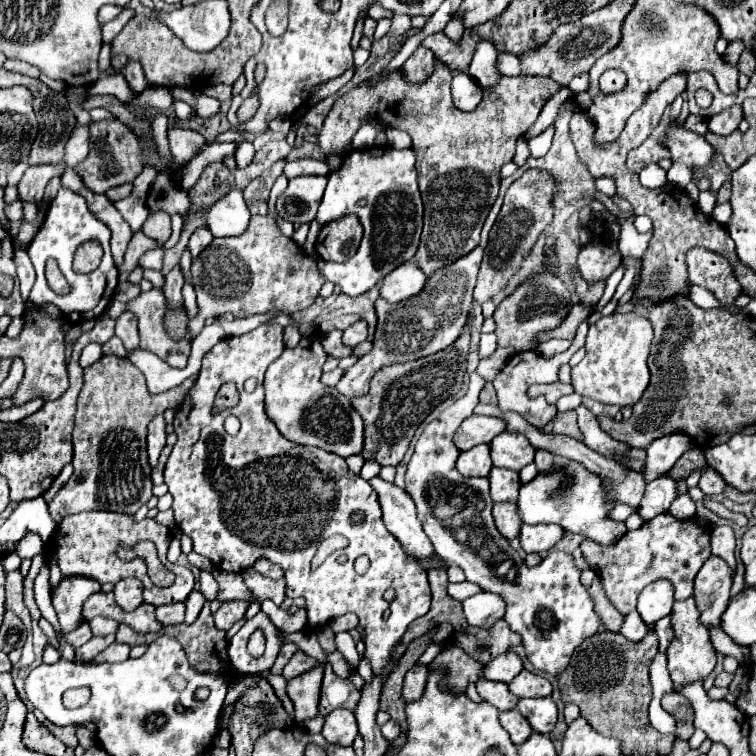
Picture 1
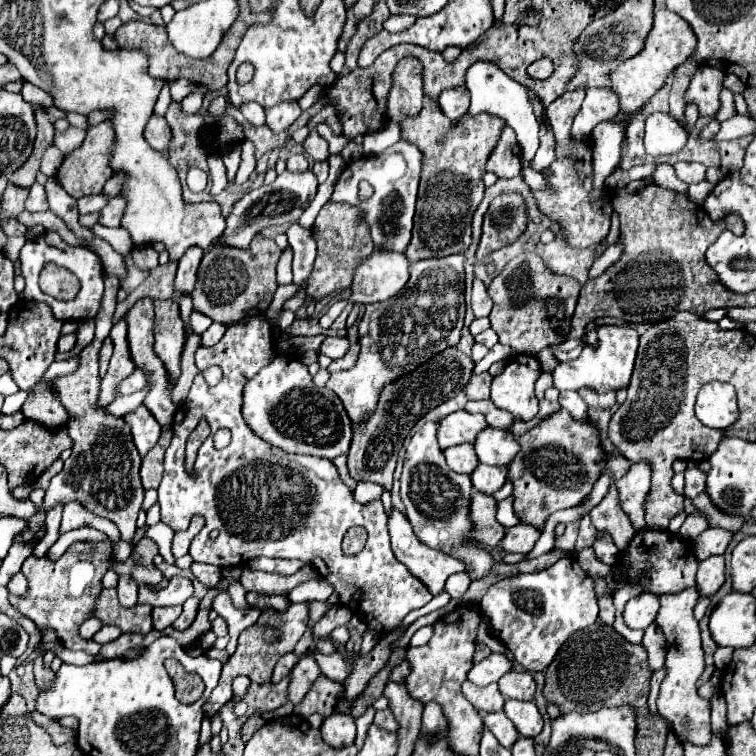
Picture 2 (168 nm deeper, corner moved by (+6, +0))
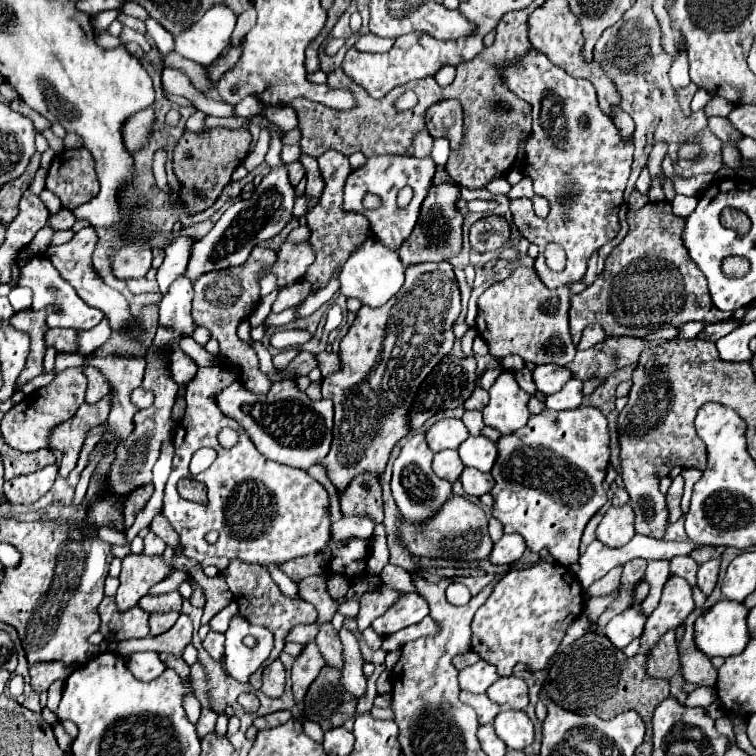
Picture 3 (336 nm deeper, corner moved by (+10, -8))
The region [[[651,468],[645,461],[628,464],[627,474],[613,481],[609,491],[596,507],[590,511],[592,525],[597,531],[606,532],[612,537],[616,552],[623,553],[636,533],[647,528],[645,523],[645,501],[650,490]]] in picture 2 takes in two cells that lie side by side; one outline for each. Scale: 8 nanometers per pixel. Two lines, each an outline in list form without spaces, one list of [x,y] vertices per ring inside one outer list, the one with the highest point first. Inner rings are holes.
[[[645,461],[628,464],[627,474],[613,481],[618,490],[620,509],[629,517],[635,533],[647,528],[645,501],[650,490],[651,468]]]
[[[613,483],[604,499],[592,508],[589,516],[597,531],[606,532],[612,537],[618,553],[623,553],[636,535],[629,517],[620,509],[618,490]]]

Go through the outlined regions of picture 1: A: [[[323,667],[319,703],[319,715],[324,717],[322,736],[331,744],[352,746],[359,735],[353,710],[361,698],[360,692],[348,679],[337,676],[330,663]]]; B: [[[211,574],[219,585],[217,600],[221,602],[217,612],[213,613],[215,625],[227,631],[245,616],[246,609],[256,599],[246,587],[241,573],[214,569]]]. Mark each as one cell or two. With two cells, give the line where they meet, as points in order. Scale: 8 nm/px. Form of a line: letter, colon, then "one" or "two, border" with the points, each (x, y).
A: two, border (352, 711), (336, 708), (324, 718)
B: two, border (221, 602), (240, 598), (247, 599), (250, 602)

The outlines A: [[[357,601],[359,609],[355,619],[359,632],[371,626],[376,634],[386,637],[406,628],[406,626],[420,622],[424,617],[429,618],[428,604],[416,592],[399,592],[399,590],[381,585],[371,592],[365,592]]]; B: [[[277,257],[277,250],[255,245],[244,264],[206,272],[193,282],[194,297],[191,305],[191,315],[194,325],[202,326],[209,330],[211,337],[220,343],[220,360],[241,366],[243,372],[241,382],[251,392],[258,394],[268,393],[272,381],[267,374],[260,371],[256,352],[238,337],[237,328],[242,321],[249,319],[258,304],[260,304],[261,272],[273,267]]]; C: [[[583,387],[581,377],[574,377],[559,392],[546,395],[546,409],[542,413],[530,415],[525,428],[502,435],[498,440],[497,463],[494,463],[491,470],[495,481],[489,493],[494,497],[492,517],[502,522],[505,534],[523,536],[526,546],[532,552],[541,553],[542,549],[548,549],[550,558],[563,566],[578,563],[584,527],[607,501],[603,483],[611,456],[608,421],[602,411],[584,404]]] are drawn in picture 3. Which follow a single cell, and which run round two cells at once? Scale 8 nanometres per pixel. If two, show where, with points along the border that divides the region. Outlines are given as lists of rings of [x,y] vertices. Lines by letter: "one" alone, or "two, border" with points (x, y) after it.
A: two, border (400, 592), (386, 609), (385, 614), (378, 616), (371, 625)
B: one
C: two, border (584, 404), (573, 409), (546, 409)

